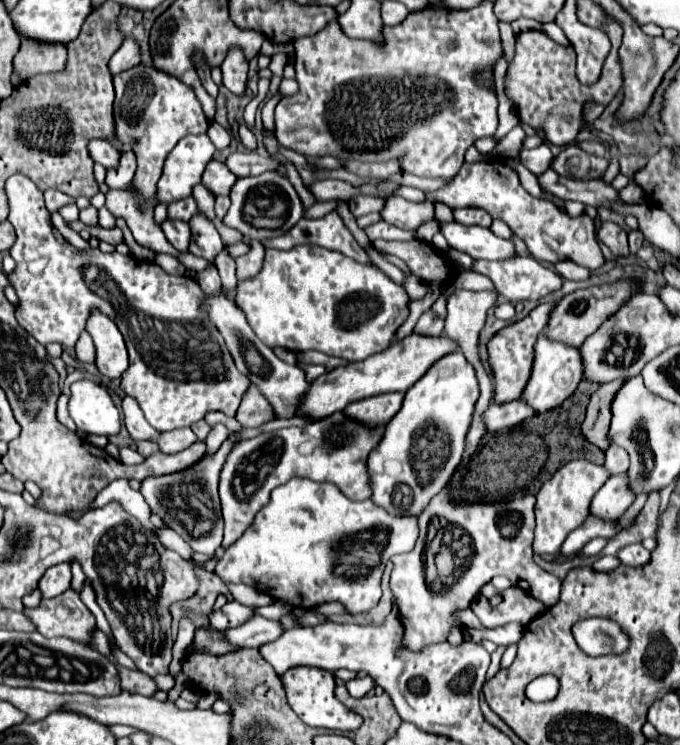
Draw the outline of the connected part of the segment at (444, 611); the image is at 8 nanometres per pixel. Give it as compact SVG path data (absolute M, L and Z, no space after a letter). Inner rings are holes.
M438 493L426 511L418 517L420 537L416 541L416 547L410 553L396 555L392 559L392 599L400 609L400 617L404 623L404 637L402 647L408 651L422 651L426 645L434 645L436 642L445 642L450 635L450 627L456 623L454 615L462 609L468 609L472 599L480 593L480 589L496 575L504 575L512 581L512 585L530 592L535 598L543 602L546 607L551 607L559 601L562 581L550 573L546 573L542 567L538 567L532 559L532 539L534 539L534 495L520 497L520 509L512 511L512 503L506 505L454 505L448 501L444 493ZM438 515L450 517L450 521L458 523L470 539L474 539L474 563L470 563L470 571L458 579L458 587L450 587L450 591L442 591L442 595L436 595L428 589L426 573L424 573L424 545L426 545L426 533L430 519ZM520 517L520 523L510 523Z

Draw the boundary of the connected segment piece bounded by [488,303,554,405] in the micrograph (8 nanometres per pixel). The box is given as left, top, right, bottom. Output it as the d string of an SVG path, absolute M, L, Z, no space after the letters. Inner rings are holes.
M554 303L538 305L524 319L500 329L490 339L490 343L488 343L488 365L490 365L494 381L496 381L492 403L500 403L502 405L502 403L518 399L518 395L522 393L522 387L526 385L526 379L530 377L530 363L532 363L532 357L534 357L534 343L536 343L538 335L546 327L546 319L548 319L550 307L554 307Z

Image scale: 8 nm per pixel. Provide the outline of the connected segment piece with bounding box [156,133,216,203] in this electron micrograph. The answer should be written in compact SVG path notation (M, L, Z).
M206 133L182 139L166 159L164 173L158 181L158 195L162 195L156 195L156 203L170 203L192 195L192 187L200 183L202 171L214 157L214 151L216 147Z

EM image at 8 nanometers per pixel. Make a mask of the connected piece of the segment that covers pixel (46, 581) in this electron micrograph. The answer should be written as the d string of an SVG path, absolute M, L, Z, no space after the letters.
M58 563L58 565L52 565L50 569L46 569L38 587L44 597L56 597L70 587L70 581L72 581L70 563Z

